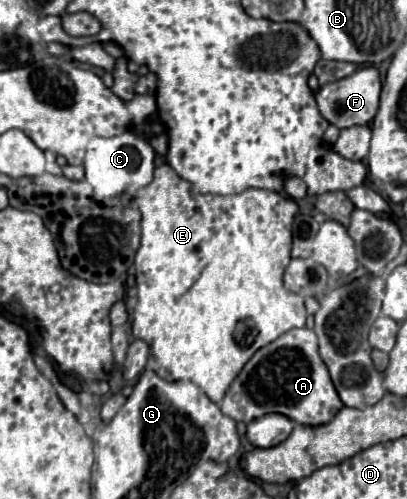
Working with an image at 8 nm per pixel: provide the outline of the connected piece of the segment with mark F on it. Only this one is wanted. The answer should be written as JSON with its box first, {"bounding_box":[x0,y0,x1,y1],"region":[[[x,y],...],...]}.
{"bounding_box":[316,67,382,129],"region":[[[362,67],[346,79],[326,83],[324,87],[320,87],[316,91],[316,101],[318,101],[320,113],[324,115],[324,119],[328,123],[336,125],[338,129],[346,129],[346,127],[354,127],[354,125],[370,125],[372,123],[374,115],[378,113],[380,91],[382,91],[382,81],[380,81],[378,69],[376,67]]]}

